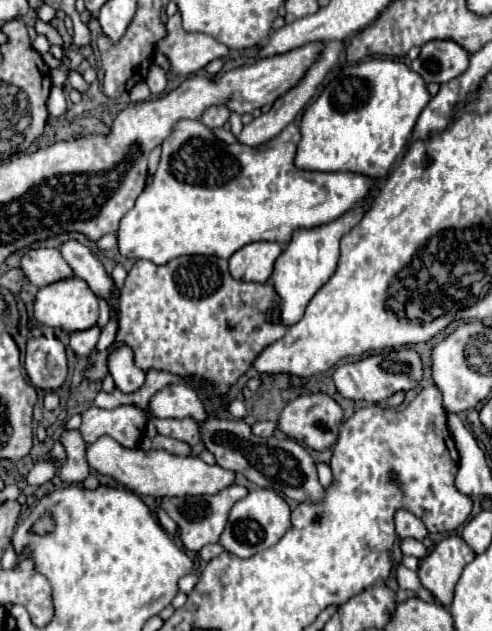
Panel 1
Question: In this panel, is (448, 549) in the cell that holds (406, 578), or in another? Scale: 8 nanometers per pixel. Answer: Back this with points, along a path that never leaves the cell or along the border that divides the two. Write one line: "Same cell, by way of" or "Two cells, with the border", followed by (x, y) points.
Two cells, with the border (417, 572), (422, 587), (424, 587), (424, 589), (427, 589), (434, 596), (435, 602)

